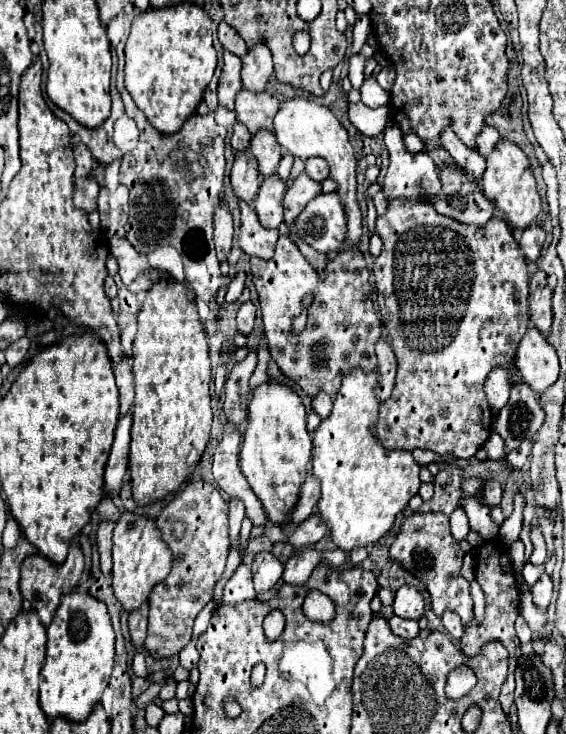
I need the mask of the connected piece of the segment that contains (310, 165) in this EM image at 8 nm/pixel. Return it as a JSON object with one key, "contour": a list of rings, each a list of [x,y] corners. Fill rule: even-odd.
{"contour":[[[312,157],[306,161],[306,175],[314,181],[324,181],[328,179],[330,175],[330,169],[328,169],[328,163],[320,157]]]}

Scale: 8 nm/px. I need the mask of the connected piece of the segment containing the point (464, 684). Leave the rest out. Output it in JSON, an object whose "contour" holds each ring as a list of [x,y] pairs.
{"contour":[[[460,666],[460,669],[452,671],[447,677],[446,693],[452,699],[460,699],[462,695],[466,695],[476,684],[476,676],[466,666]]]}

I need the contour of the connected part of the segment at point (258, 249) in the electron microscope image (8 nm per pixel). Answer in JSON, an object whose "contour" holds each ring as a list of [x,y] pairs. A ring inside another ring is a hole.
{"contour":[[[240,201],[240,235],[238,235],[238,245],[240,249],[250,255],[250,257],[260,257],[260,259],[268,259],[274,253],[274,245],[278,241],[278,231],[270,231],[264,229],[254,213],[254,209]]]}

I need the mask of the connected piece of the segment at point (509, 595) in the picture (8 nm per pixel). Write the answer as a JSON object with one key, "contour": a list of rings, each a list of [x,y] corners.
{"contour":[[[502,539],[484,541],[480,547],[476,547],[474,555],[476,555],[476,581],[480,583],[480,587],[486,595],[486,617],[484,617],[482,625],[466,625],[464,637],[460,639],[460,649],[464,655],[474,657],[490,641],[500,641],[506,647],[506,651],[510,653],[510,657],[508,657],[510,669],[508,669],[508,677],[506,677],[502,691],[500,691],[500,703],[502,703],[504,713],[508,715],[510,707],[514,703],[514,669],[516,669],[516,661],[520,657],[520,641],[518,641],[516,631],[514,631],[514,621],[520,615],[520,611],[518,611],[520,593],[516,587],[516,577],[514,577],[514,567],[512,567],[510,555],[508,555],[508,547]]]}

